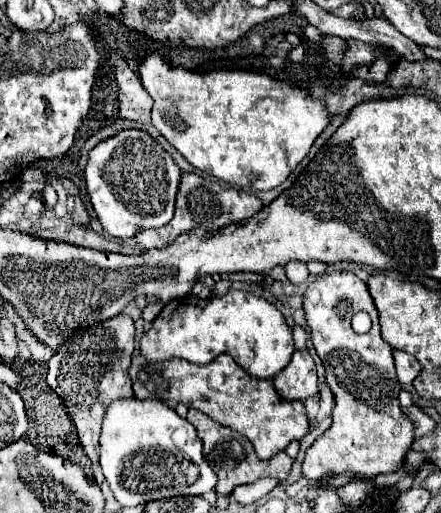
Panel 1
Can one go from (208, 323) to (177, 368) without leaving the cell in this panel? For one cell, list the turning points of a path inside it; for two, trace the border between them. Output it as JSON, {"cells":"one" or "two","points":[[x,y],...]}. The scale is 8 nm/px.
{"cells":"two","points":[[141,355],[147,361],[161,362],[179,358],[203,366],[212,363],[219,355],[227,354],[233,357],[251,377],[267,379]]}

